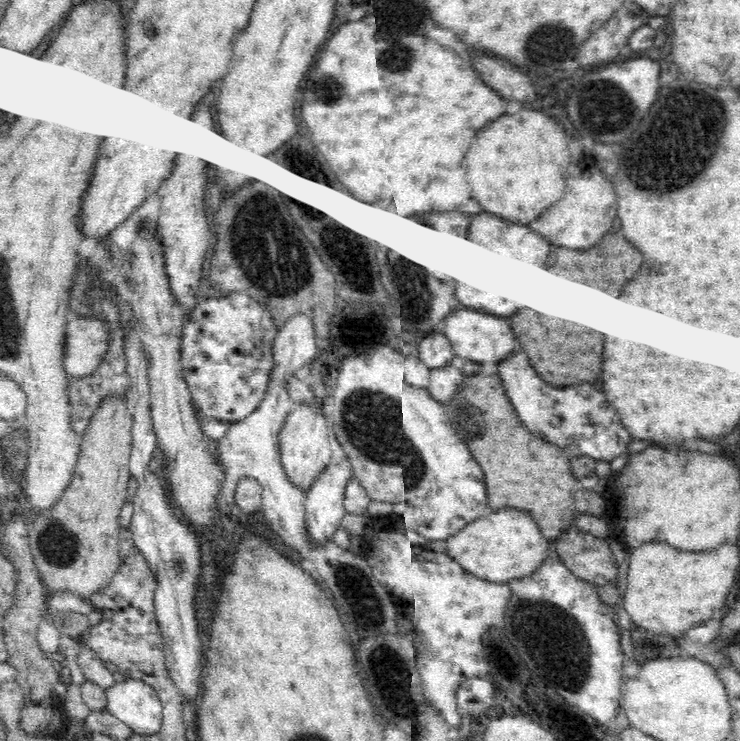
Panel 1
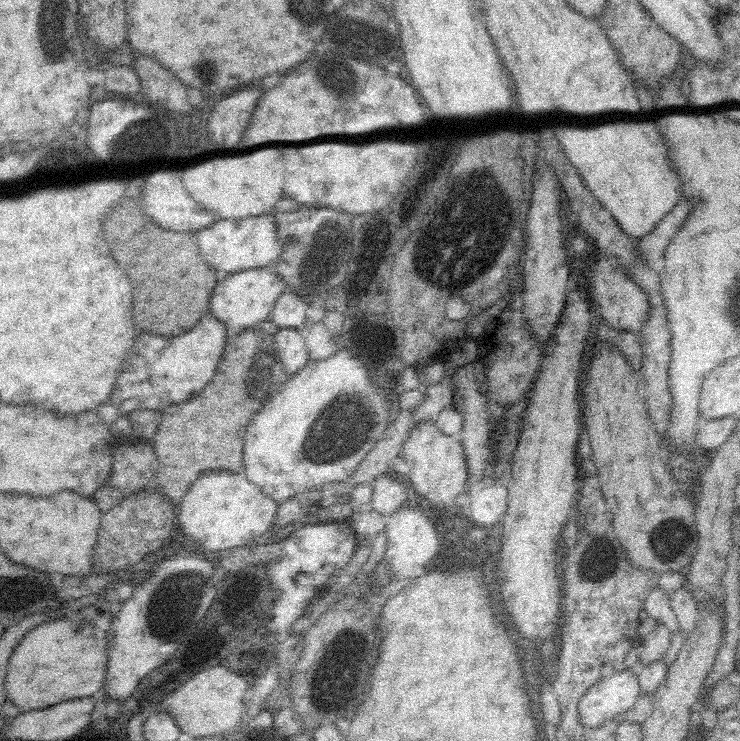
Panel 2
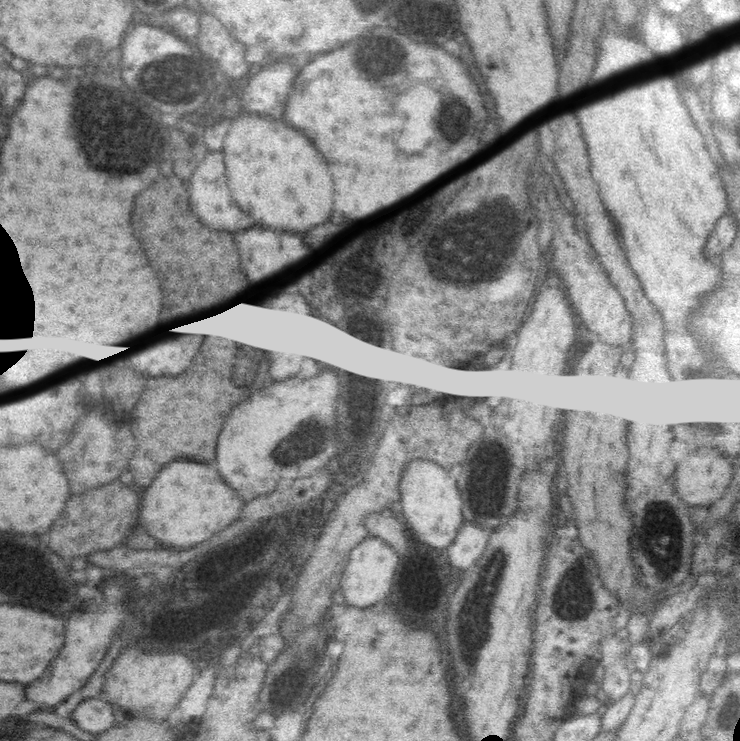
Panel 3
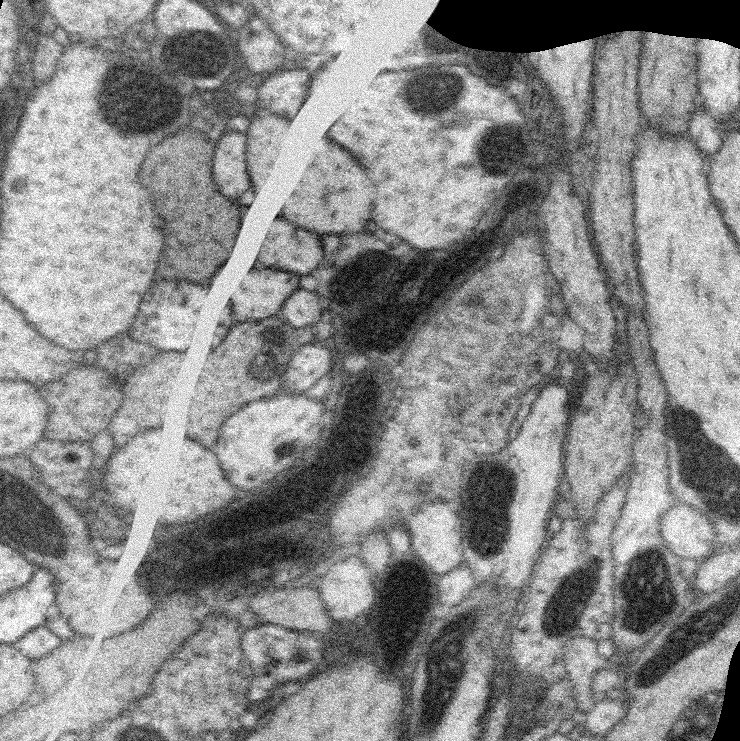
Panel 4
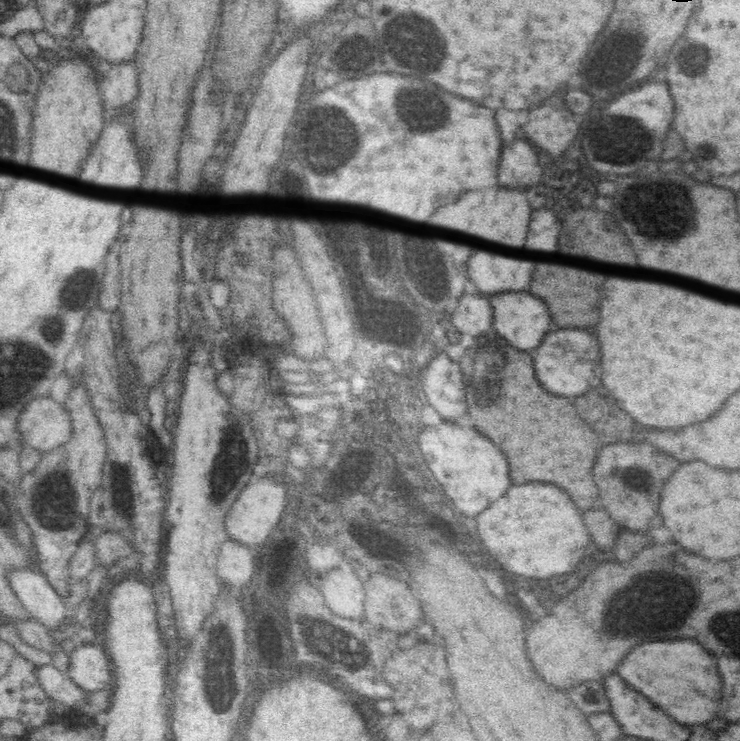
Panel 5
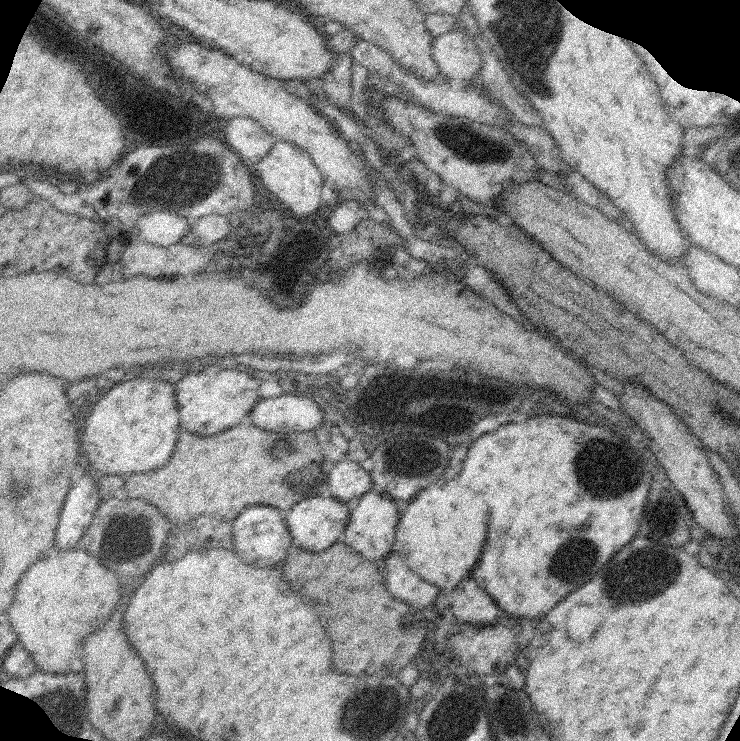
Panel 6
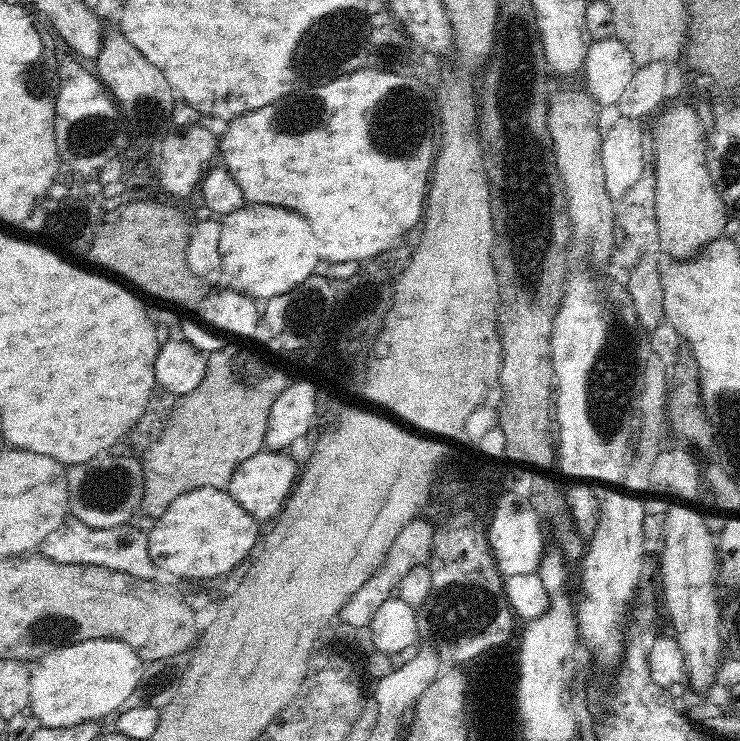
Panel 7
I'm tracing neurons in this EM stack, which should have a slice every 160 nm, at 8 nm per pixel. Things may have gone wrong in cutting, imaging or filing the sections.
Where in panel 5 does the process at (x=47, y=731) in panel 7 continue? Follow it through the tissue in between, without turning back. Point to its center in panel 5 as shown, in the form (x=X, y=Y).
(x=637, y=718)

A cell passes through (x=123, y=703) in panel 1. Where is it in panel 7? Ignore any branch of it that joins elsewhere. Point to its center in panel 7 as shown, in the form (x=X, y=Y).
(x=666, y=662)

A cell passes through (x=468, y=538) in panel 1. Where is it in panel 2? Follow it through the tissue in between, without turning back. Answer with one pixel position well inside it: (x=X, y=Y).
(x=226, y=512)

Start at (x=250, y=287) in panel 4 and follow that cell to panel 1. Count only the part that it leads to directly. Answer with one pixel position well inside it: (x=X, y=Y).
(x=485, y=340)

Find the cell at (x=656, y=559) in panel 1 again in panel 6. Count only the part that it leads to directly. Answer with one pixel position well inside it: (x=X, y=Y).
(x=61, y=602)

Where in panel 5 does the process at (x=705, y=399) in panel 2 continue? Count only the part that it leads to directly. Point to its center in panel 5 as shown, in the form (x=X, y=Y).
(x=44, y=425)

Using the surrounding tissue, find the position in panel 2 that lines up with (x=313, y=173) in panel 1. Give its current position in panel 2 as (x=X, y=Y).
(x=425, y=169)

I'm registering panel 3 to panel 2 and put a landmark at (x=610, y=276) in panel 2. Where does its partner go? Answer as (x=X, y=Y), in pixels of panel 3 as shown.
(x=618, y=306)

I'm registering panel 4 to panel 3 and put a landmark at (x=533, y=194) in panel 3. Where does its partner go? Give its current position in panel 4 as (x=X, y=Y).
(x=568, y=260)

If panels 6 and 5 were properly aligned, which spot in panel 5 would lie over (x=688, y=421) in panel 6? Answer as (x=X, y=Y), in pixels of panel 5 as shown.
(x=250, y=87)

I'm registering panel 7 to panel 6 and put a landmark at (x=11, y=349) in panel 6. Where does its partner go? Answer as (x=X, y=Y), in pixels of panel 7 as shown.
(x=214, y=681)

